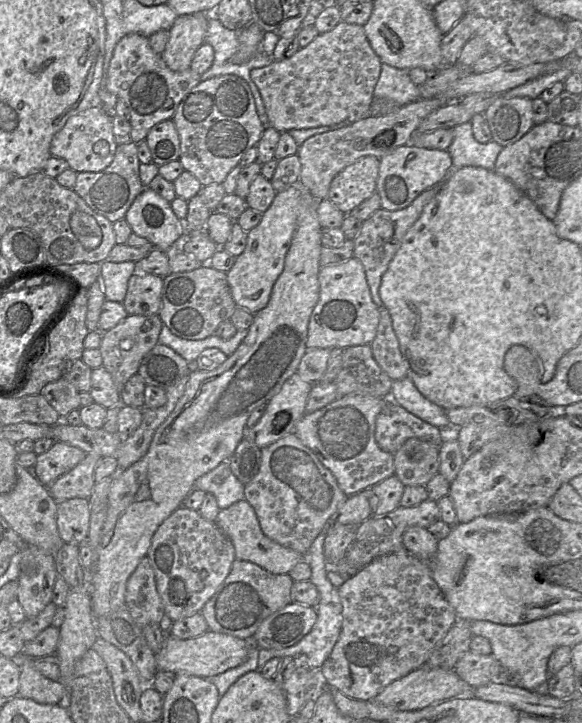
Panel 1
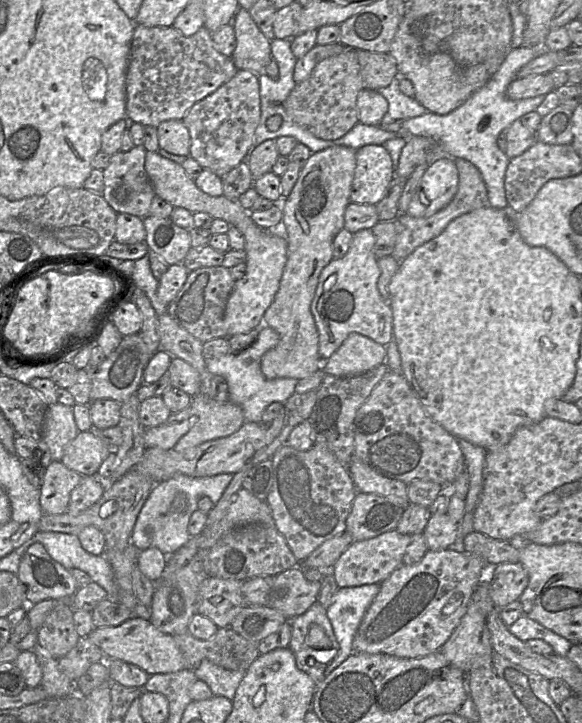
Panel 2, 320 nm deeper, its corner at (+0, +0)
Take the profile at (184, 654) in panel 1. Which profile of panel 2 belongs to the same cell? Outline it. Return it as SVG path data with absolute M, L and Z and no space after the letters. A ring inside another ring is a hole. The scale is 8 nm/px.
M138 617L123 622L115 627L95 628L88 635L98 646L106 660L121 660L133 664L147 674L166 674L186 669L185 659L174 637L159 631L150 621Z

